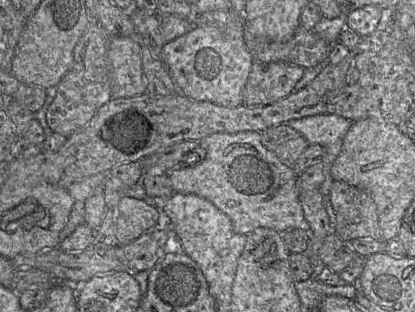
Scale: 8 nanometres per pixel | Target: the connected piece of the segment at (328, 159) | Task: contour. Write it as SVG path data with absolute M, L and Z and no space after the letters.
M318 114L289 120L285 124L303 135L308 144L319 144L325 150L323 161L325 163L325 178L319 190L333 226L335 215L330 201L330 190L334 179L330 173L330 165L339 155L343 139L352 122L339 115Z

